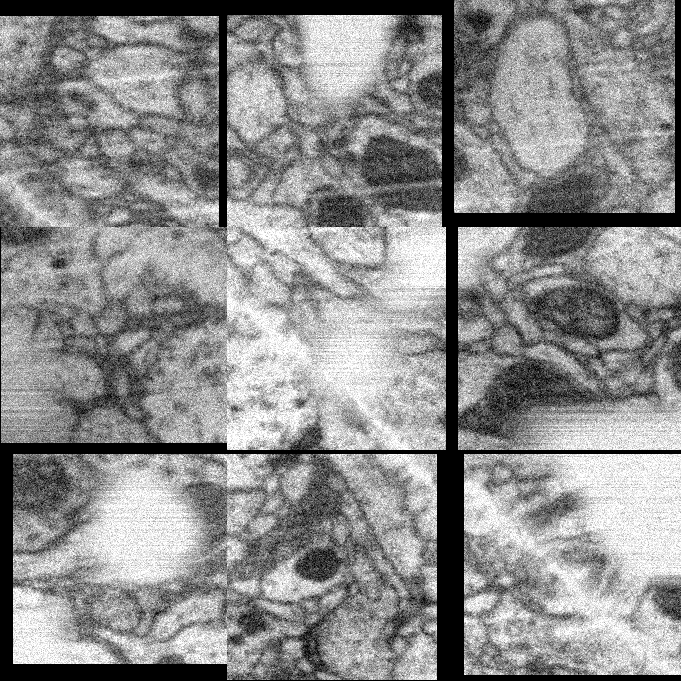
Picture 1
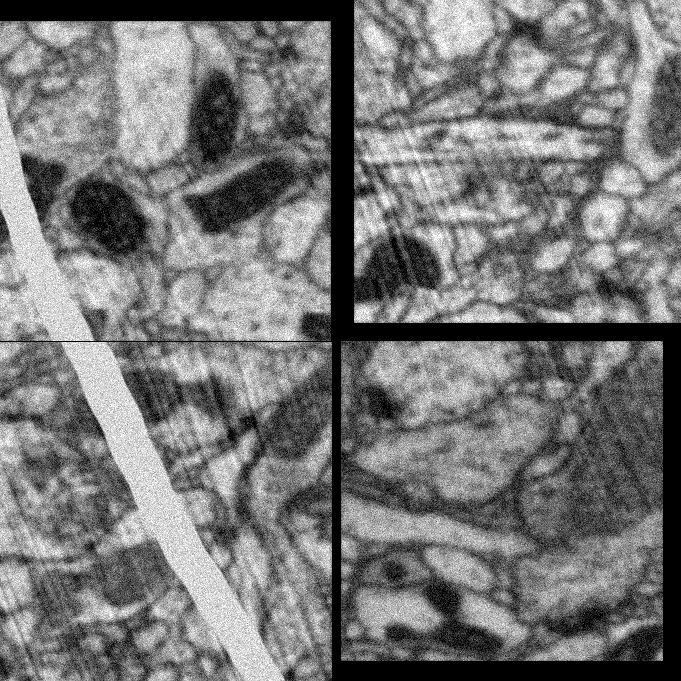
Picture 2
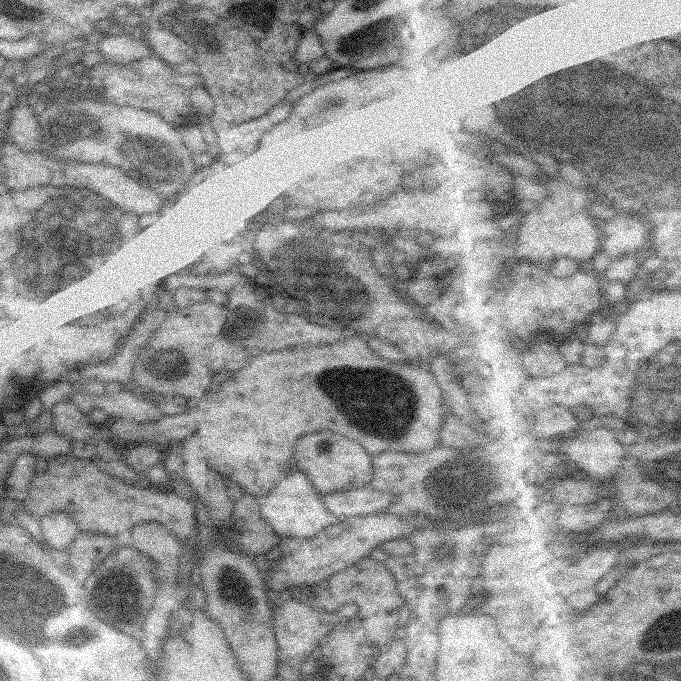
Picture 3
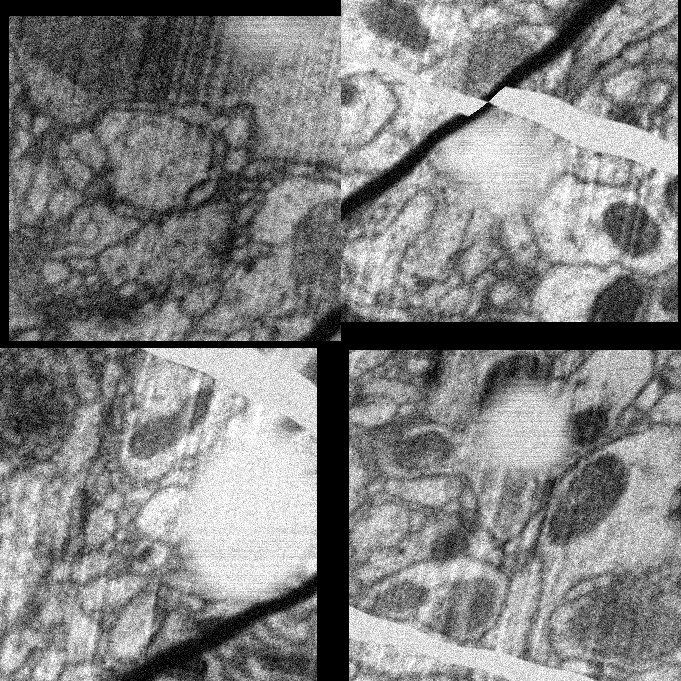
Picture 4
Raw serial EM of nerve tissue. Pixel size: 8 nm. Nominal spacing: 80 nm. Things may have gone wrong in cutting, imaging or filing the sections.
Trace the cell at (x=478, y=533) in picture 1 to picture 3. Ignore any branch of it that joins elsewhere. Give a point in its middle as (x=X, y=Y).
(x=113, y=184)

